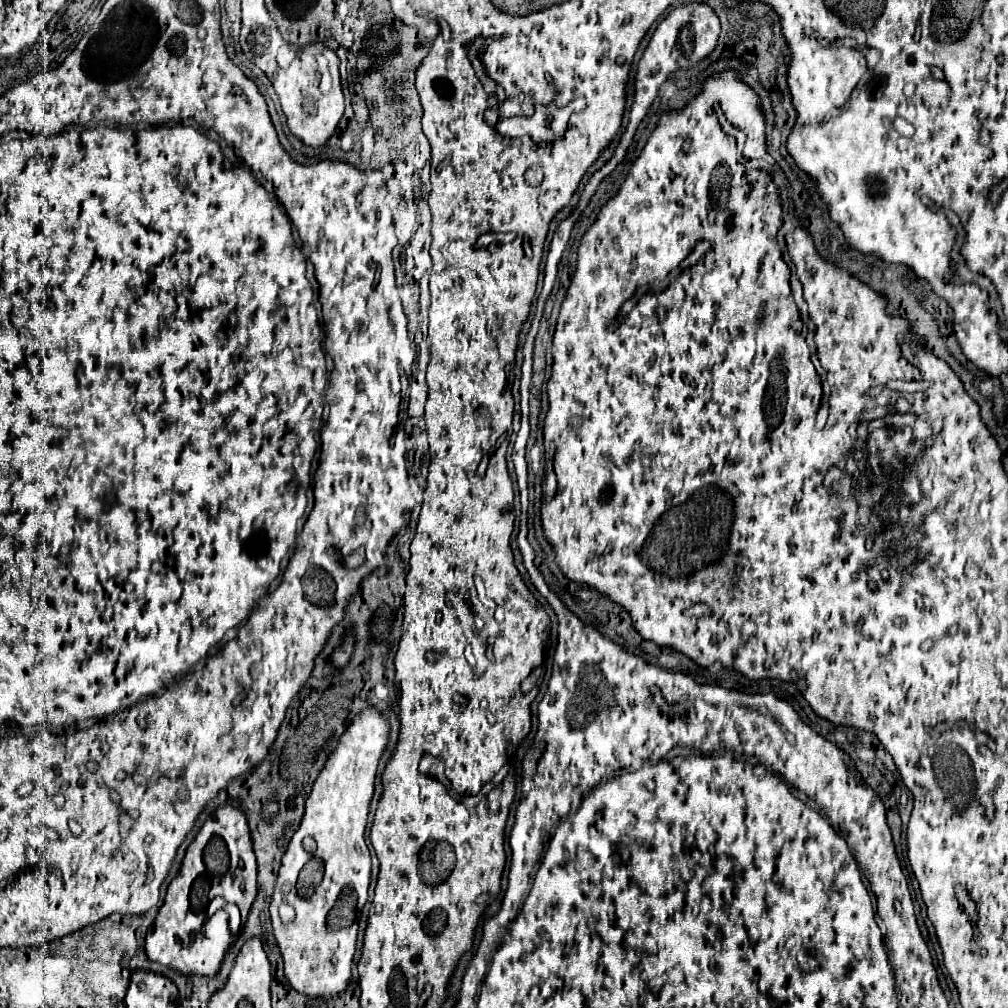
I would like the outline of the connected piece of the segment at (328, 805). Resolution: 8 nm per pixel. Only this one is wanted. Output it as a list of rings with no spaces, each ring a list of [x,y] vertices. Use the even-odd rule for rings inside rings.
[[[367,708],[353,720],[353,724],[341,736],[337,750],[329,756],[323,772],[317,776],[309,798],[305,800],[305,816],[287,846],[273,888],[269,914],[273,922],[275,942],[283,958],[285,984],[291,990],[315,1000],[337,998],[347,990],[351,980],[357,922],[353,922],[351,928],[345,928],[341,934],[329,934],[325,930],[325,918],[329,910],[337,904],[345,884],[355,884],[355,888],[369,888],[371,858],[365,844],[365,826],[367,826],[369,800],[375,788],[373,782],[375,782],[377,762],[381,758],[381,752],[385,750],[387,736],[389,736],[389,724],[375,708]],[[307,836],[317,842],[315,856],[321,858],[325,866],[325,874],[317,892],[309,900],[303,900],[297,894],[295,884],[299,872],[307,864],[307,852],[301,848],[301,842]],[[281,904],[289,904],[295,912],[295,920],[289,926],[283,926],[279,922],[277,910]]]

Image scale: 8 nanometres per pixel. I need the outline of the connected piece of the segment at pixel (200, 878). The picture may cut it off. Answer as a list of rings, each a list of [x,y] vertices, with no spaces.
[[[229,804],[209,818],[199,830],[197,838],[189,844],[179,876],[169,884],[165,902],[147,934],[145,954],[149,960],[161,966],[171,966],[175,972],[187,976],[217,976],[231,938],[227,930],[227,914],[218,912],[213,918],[208,918],[207,906],[211,900],[215,900],[215,896],[221,896],[225,904],[237,904],[233,894],[241,894],[239,906],[251,906],[257,896],[255,878],[257,866],[245,812],[239,810],[237,804]]]

